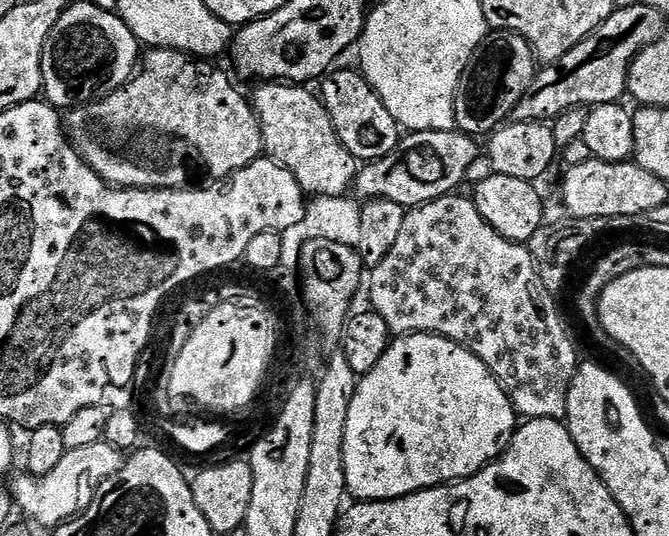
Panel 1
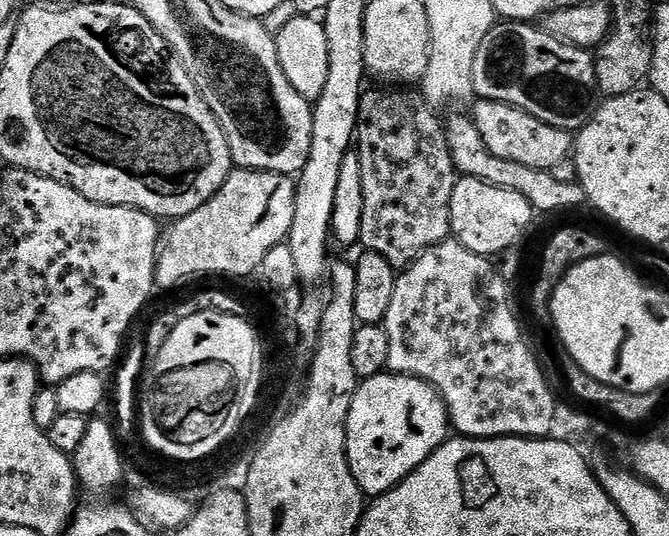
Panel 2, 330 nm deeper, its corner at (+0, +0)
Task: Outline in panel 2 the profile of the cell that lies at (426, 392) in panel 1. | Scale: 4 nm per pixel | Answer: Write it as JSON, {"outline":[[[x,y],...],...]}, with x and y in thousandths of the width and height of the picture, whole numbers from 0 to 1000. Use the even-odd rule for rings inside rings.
{"outline":[[[590,698],[555,701],[543,711],[523,750],[523,772],[514,793],[523,877],[550,929],[570,925],[592,903],[599,903],[617,877],[631,869],[631,862],[637,862],[637,854],[643,854],[643,847],[656,840],[673,813],[670,761],[650,724],[644,724],[635,709]]]}

